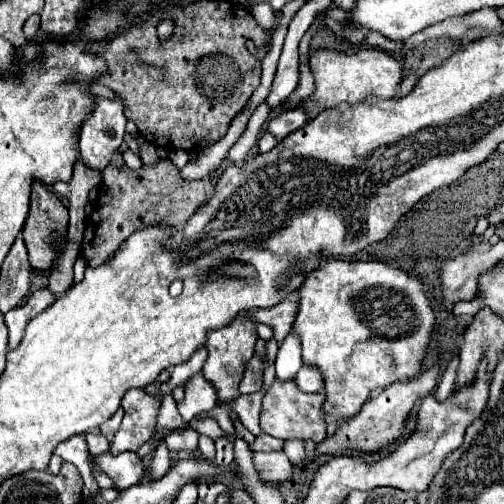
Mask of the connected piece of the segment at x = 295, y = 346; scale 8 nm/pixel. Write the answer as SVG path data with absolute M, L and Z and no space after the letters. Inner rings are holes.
M292 331L280 343L280 349L276 355L276 377L278 379L290 379L298 373L300 367L302 367L300 337L294 335L294 331Z

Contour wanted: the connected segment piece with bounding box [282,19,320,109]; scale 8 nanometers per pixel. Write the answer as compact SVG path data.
M316 19L316 23L306 31L306 35L300 41L300 85L288 99L282 101L282 109L296 109L302 101L306 101L314 93L314 77L308 67L308 59L310 59L308 53L310 53L310 39L318 31L318 25L320 21Z

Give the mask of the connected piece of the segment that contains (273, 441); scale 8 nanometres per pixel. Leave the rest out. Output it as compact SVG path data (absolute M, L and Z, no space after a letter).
M260 433L256 437L256 441L250 445L252 451L282 451L282 439L276 439L276 437L270 437L266 433Z

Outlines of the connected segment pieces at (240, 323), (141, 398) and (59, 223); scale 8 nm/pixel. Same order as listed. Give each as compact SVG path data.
M238 315L232 325L224 327L224 329L216 329L208 335L208 359L206 365L202 369L204 377L208 383L214 385L214 389L218 391L218 403L220 405L228 405L232 401L236 401L240 397L238 385L244 377L244 369L248 365L248 361L254 355L254 343L256 343L258 335L256 335L256 323L246 319L244 315Z
M130 389L122 399L124 419L110 445L110 452L118 455L124 451L136 452L154 435L160 401L142 389Z
M34 183L30 215L22 231L32 269L50 271L54 267L58 251L52 247L52 237L64 237L66 231L68 209L58 201L58 197L48 187L44 187L42 183Z

